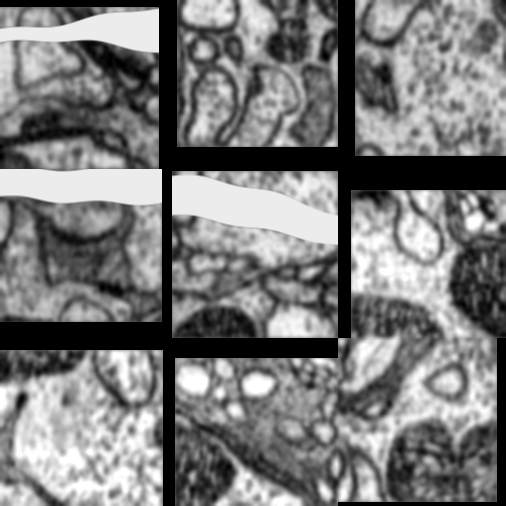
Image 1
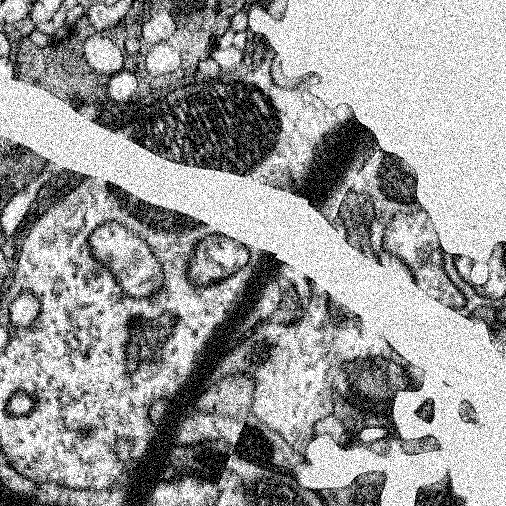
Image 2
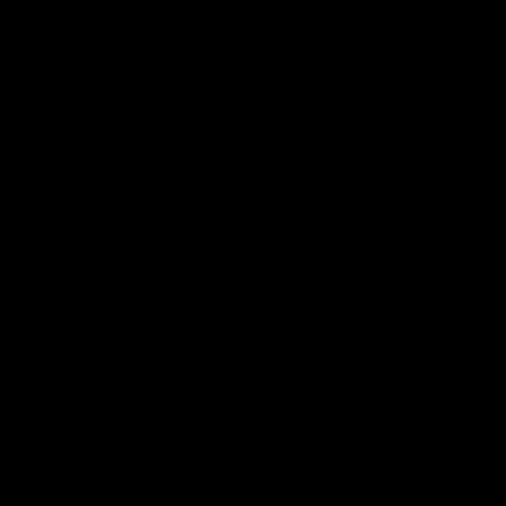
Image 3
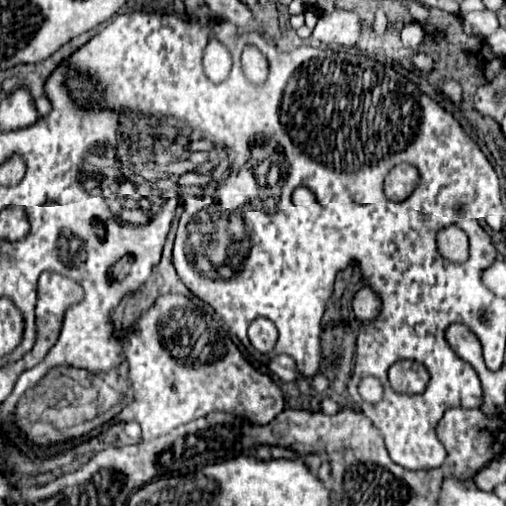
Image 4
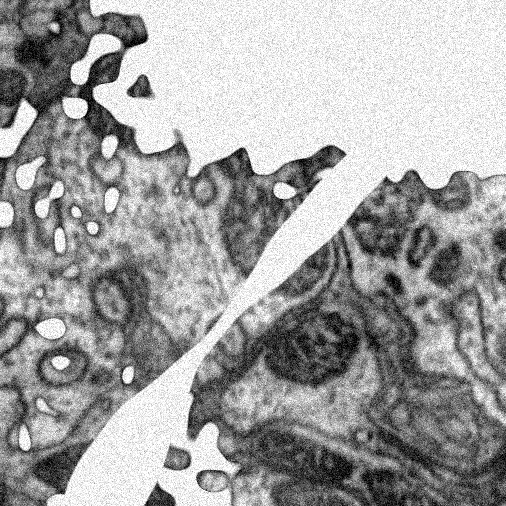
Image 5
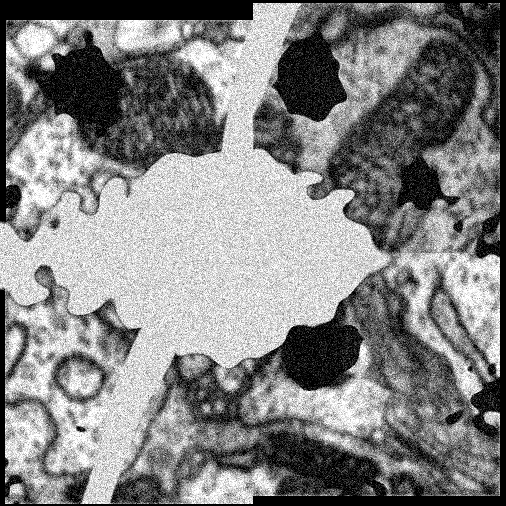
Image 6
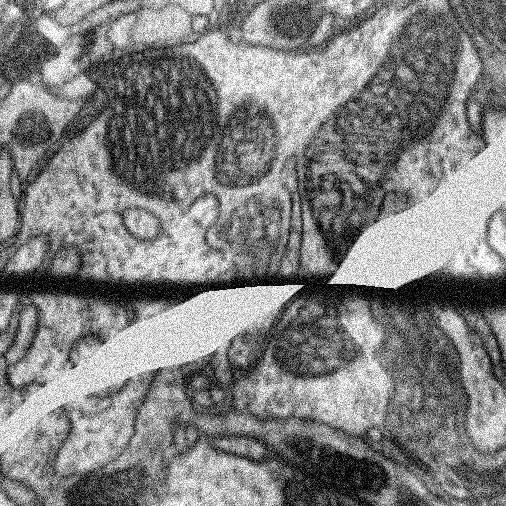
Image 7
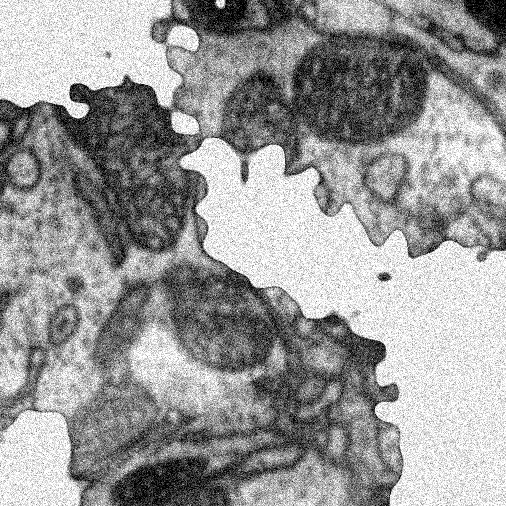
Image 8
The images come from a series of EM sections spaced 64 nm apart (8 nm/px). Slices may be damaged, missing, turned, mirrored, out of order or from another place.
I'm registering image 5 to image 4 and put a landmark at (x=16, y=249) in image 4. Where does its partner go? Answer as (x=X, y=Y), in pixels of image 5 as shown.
(x=498, y=267)

